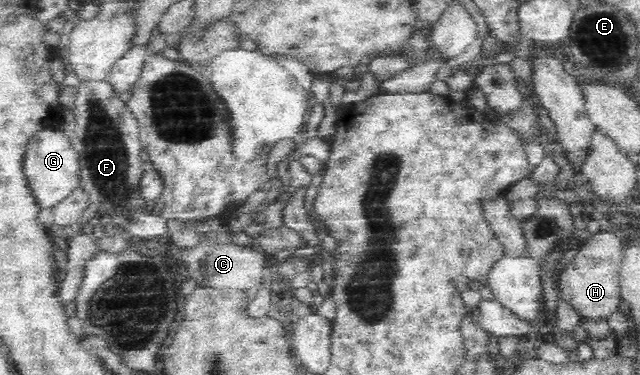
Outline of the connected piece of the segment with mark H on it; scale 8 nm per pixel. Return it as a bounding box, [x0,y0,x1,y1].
[558,231,624,318]

